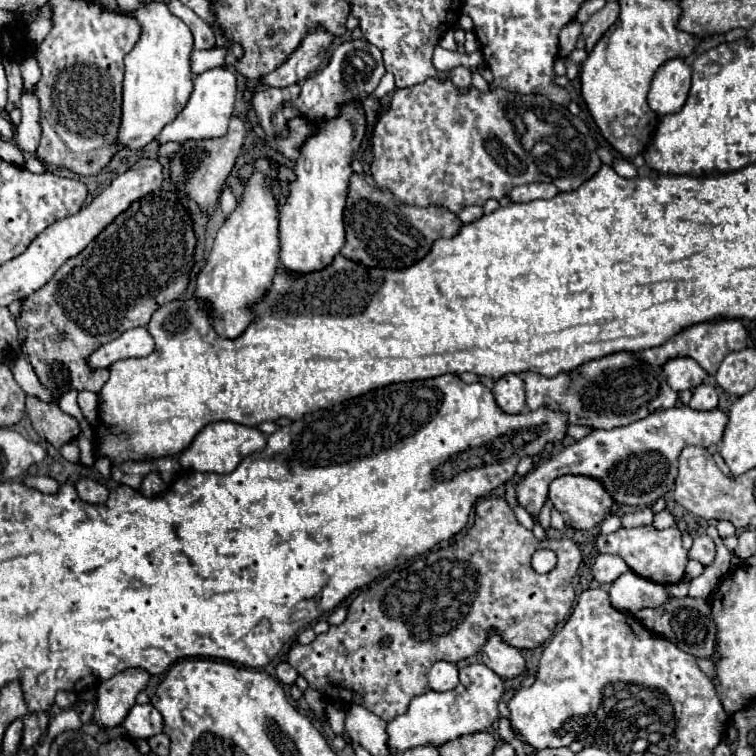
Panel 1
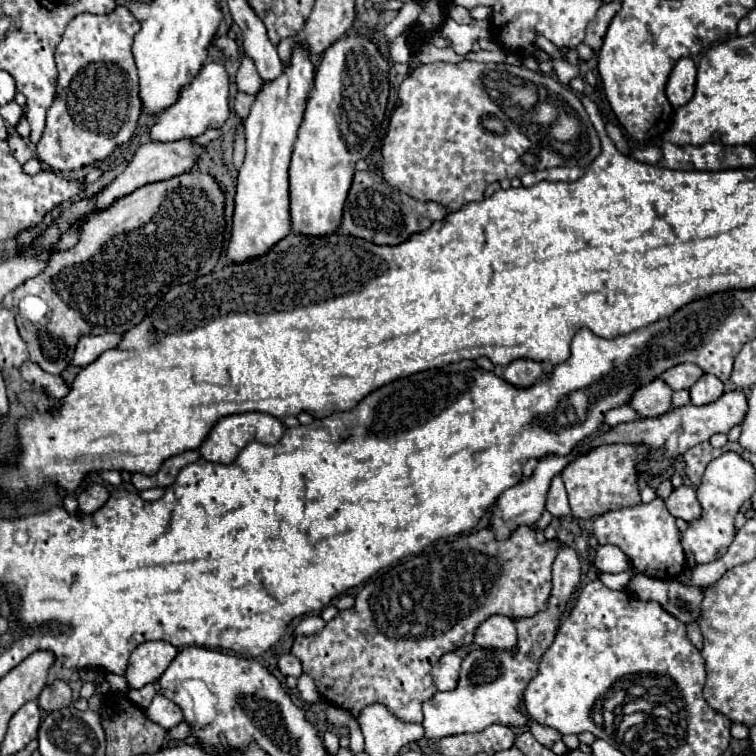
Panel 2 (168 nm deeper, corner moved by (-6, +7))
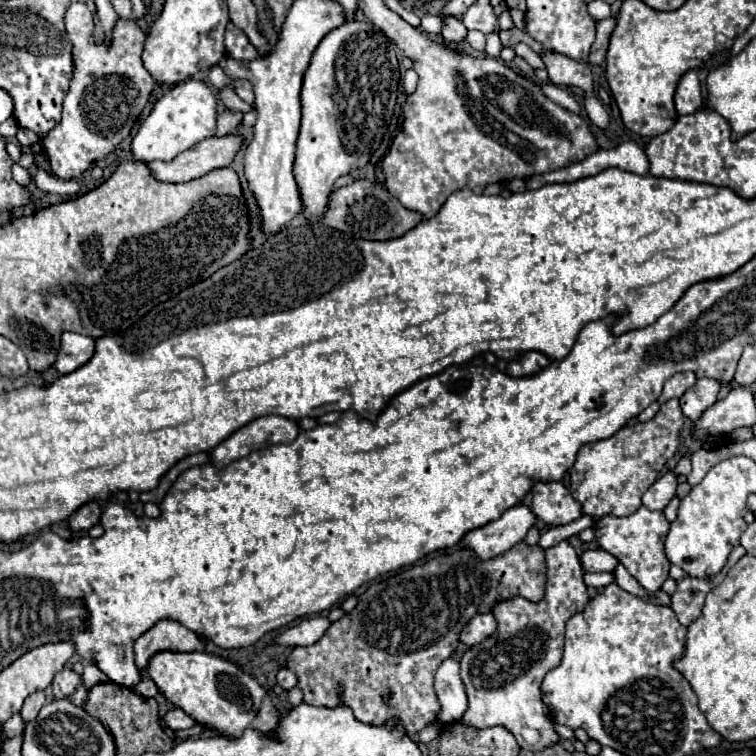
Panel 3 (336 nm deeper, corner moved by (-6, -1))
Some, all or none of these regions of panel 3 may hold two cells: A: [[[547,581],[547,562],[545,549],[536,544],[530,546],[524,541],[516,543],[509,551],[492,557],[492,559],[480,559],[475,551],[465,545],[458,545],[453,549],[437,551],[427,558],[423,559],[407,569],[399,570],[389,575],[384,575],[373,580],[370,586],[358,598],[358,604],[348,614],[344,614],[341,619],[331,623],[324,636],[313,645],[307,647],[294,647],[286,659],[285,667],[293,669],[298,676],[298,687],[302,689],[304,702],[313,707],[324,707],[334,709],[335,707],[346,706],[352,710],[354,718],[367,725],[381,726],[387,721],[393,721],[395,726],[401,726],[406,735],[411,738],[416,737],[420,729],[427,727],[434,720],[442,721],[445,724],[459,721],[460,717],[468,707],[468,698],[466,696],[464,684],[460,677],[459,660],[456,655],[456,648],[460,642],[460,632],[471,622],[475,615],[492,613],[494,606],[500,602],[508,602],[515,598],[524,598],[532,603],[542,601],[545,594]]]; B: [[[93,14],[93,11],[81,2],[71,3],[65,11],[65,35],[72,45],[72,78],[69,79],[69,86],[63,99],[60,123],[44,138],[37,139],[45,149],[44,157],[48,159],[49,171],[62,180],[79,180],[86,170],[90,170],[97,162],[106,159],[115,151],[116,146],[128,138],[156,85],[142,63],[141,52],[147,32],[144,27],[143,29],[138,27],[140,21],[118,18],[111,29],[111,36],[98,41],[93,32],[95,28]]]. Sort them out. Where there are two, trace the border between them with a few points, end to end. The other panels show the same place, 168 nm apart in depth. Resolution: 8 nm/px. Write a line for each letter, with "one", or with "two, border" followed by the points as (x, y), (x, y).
A: two, border (454, 656), (446, 658), (433, 674), (432, 688), (440, 706), (437, 714), (438, 720)
B: one

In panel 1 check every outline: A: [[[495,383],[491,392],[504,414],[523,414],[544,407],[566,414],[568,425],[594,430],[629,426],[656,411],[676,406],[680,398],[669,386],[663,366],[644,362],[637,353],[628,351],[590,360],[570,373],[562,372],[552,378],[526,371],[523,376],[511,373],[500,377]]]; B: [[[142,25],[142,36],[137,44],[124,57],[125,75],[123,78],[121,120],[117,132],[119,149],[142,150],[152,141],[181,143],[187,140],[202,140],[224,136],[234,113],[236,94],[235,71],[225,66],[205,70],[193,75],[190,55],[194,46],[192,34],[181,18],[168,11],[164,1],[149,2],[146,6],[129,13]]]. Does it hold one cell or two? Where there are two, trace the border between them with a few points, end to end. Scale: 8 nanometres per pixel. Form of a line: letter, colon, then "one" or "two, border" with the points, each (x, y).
A: two, border (522, 376), (524, 393), (526, 409)
B: two, border (193, 75), (192, 90), (185, 105), (174, 119), (159, 132), (157, 140)

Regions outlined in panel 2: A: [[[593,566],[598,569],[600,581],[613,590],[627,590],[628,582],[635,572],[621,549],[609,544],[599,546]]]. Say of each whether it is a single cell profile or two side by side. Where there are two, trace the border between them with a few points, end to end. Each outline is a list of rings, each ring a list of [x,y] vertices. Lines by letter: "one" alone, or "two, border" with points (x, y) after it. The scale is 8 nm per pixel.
A: two, border (631, 568), (620, 572), (599, 572)

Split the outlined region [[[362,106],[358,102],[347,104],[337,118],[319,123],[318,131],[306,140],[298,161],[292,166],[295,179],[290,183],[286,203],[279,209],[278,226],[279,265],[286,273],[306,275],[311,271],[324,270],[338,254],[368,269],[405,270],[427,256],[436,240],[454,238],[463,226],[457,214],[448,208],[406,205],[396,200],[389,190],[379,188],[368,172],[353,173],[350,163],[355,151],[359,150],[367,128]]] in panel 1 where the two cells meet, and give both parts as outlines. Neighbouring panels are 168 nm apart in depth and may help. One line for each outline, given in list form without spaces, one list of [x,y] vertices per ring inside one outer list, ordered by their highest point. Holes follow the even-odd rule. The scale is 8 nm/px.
[[[353,102],[343,106],[342,111],[331,120],[325,120],[317,125],[318,131],[308,138],[302,149],[298,161],[293,165],[295,179],[290,183],[286,203],[279,209],[278,236],[280,244],[279,265],[286,273],[296,275],[311,274],[311,271],[324,270],[330,266],[334,258],[342,251],[346,243],[344,209],[349,189],[349,180],[353,174],[350,167],[360,144],[365,136],[367,121],[363,104]]]
[[[368,172],[353,173],[349,180],[349,189],[344,209],[344,225],[346,243],[340,252],[343,258],[361,263],[368,269],[383,268],[390,270],[405,270],[422,260],[432,250],[432,245],[440,238],[454,238],[463,224],[448,208],[438,206],[409,206],[396,200],[389,190],[377,186]]]

